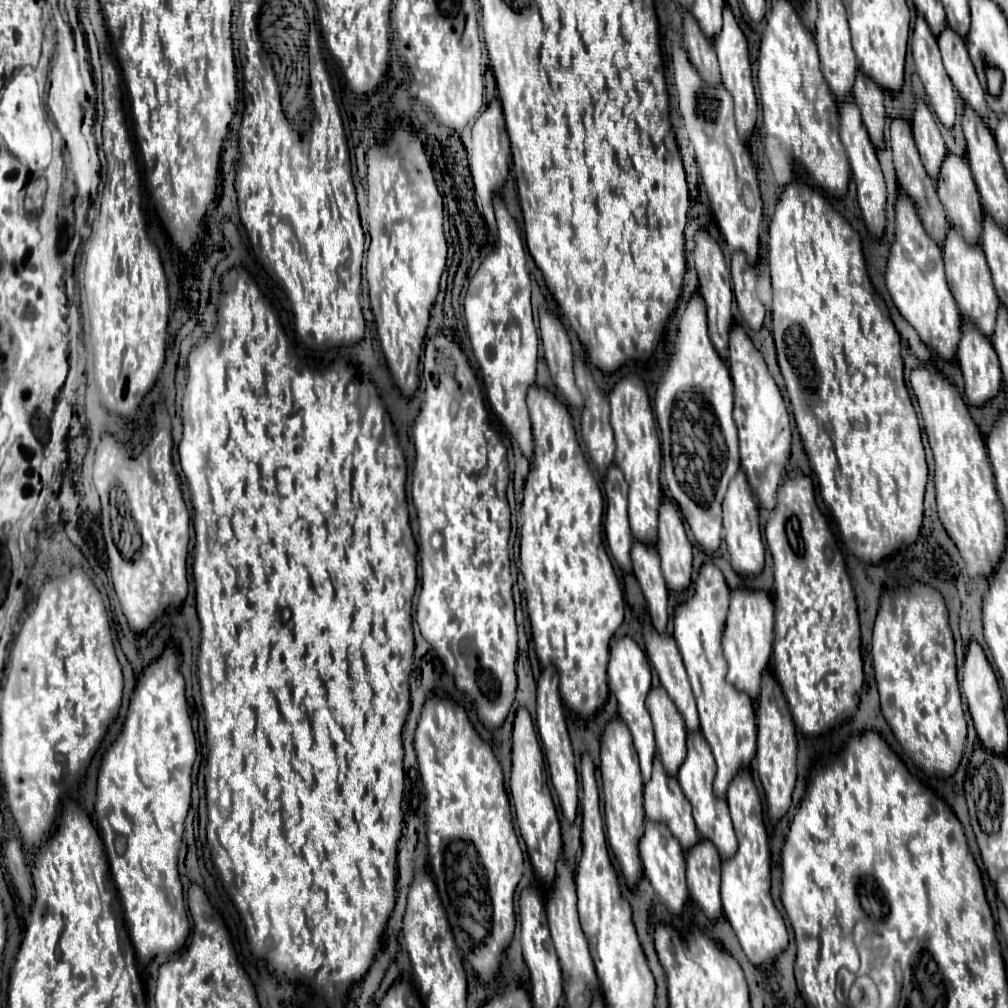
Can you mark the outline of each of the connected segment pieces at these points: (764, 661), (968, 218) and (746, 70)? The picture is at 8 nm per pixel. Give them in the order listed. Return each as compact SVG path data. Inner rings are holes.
M749 589L731 591L731 607L723 629L723 651L729 663L727 681L733 683L739 691L745 691L753 699L759 695L761 673L767 669L773 651L773 623L775 607L769 593Z
M949 153L943 161L943 167L941 167L941 175L939 175L939 185L937 185L937 193L939 193L939 199L941 203L945 205L945 211L947 211L947 221L953 223L961 233L963 237L969 241L969 243L979 243L981 239L981 221L983 221L983 207L981 207L981 197L979 197L979 191L975 187L975 179L971 175L971 167L967 163L967 159L963 155L957 155L957 153Z
M729 7L723 11L723 29L715 37L715 49L721 65L721 81L727 87L727 91L735 99L735 121L737 121L737 131L741 139L749 139L753 129L755 129L755 119L757 119L757 95L753 87L753 71L751 71L751 61L749 61L749 47L743 31L739 29L739 23Z

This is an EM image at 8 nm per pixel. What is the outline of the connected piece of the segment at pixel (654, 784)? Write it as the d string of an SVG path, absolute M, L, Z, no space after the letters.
M659 755L653 763L651 781L645 783L645 817L651 821L663 821L671 827L671 833L679 839L683 849L693 847L699 841L699 833L691 815L691 803L683 795L679 781L667 775Z

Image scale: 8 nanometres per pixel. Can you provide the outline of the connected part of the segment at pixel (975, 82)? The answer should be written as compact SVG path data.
M945 27L939 35L939 49L943 55L945 69L953 81L953 87L959 91L967 105L971 105L979 115L983 115L983 119L987 119L985 93L967 55L963 37L959 37L951 27Z

